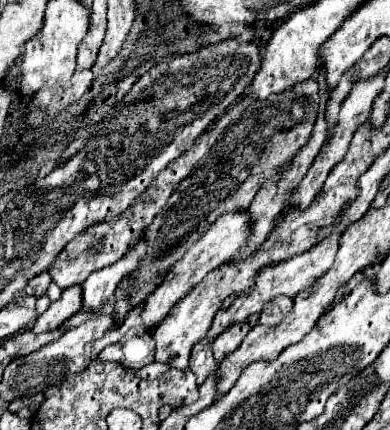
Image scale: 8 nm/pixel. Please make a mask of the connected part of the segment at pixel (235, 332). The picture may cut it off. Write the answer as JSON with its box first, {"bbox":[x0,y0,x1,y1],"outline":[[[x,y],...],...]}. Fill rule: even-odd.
{"bbox":[213,315,259,361],"outline":[[[251,315],[249,321],[243,321],[243,325],[231,325],[223,333],[219,333],[213,341],[213,357],[217,361],[223,361],[229,353],[233,353],[233,349],[237,349],[245,333],[249,333],[249,329],[253,329],[257,323],[259,323],[259,315]]]}

